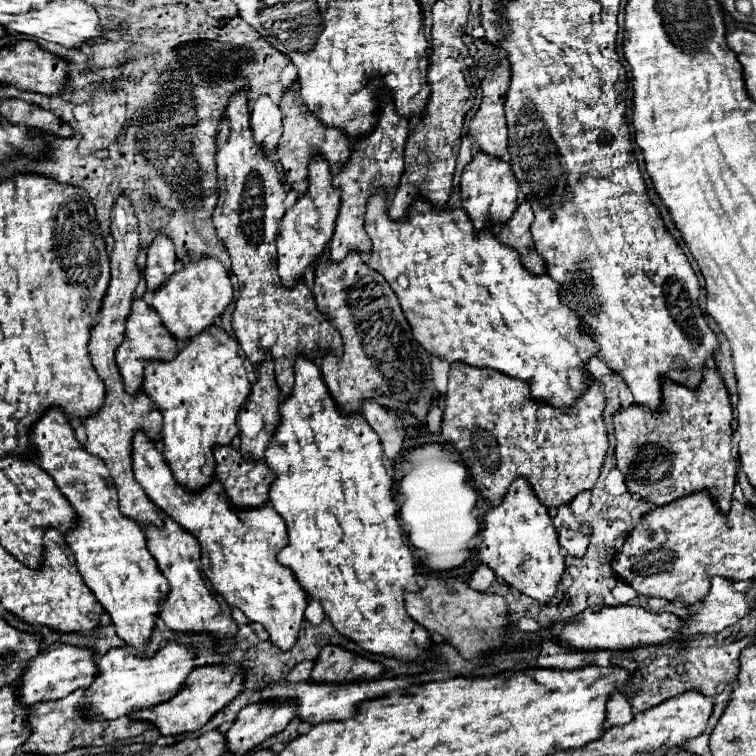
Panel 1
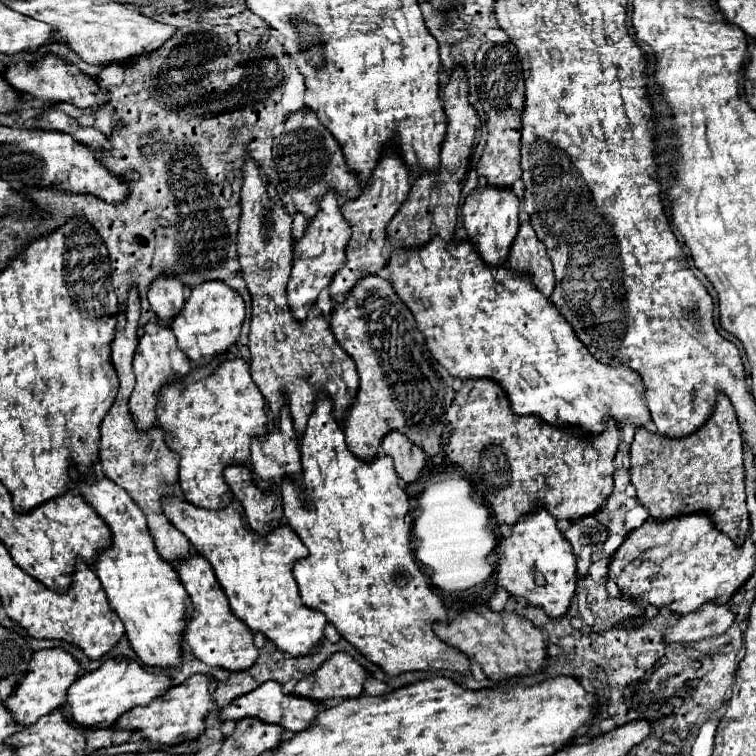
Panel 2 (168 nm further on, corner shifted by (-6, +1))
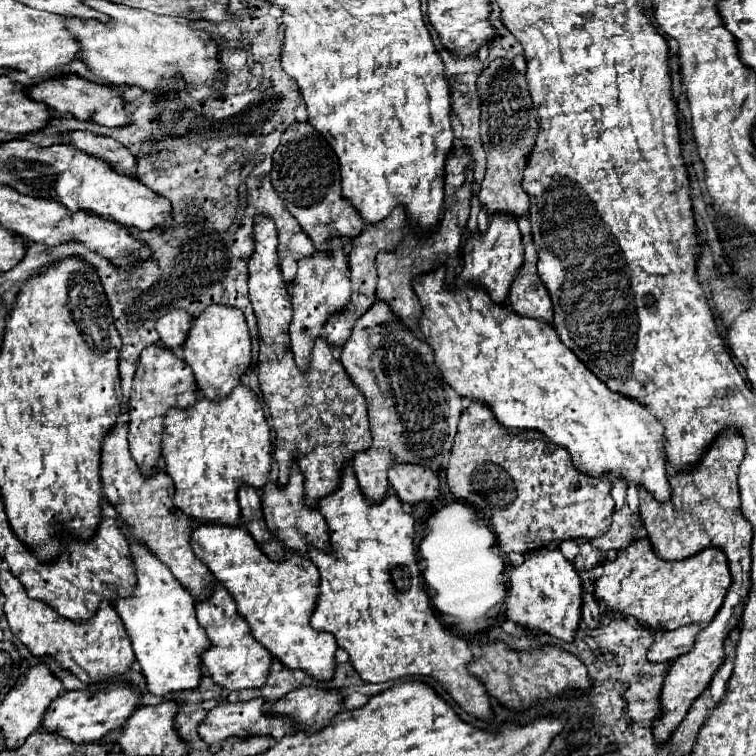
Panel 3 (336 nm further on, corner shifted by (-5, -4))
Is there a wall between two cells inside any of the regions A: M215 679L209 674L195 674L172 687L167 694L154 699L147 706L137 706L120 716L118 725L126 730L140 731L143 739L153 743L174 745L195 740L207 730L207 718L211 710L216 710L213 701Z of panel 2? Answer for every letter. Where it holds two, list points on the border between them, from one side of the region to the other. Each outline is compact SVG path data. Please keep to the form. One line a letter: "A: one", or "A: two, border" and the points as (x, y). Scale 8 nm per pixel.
A: one

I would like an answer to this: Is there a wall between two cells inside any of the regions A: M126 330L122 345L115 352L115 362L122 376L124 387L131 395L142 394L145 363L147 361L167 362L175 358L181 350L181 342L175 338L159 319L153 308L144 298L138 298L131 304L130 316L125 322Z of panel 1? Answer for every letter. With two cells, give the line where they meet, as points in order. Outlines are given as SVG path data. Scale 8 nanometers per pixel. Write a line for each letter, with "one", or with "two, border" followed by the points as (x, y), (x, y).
A: one

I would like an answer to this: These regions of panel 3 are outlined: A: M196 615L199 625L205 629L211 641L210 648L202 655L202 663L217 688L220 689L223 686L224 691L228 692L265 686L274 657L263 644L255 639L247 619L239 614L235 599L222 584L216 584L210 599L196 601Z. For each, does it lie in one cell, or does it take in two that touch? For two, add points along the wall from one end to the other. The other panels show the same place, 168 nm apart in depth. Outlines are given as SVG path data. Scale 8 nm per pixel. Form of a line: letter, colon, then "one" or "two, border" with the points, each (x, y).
A: one

